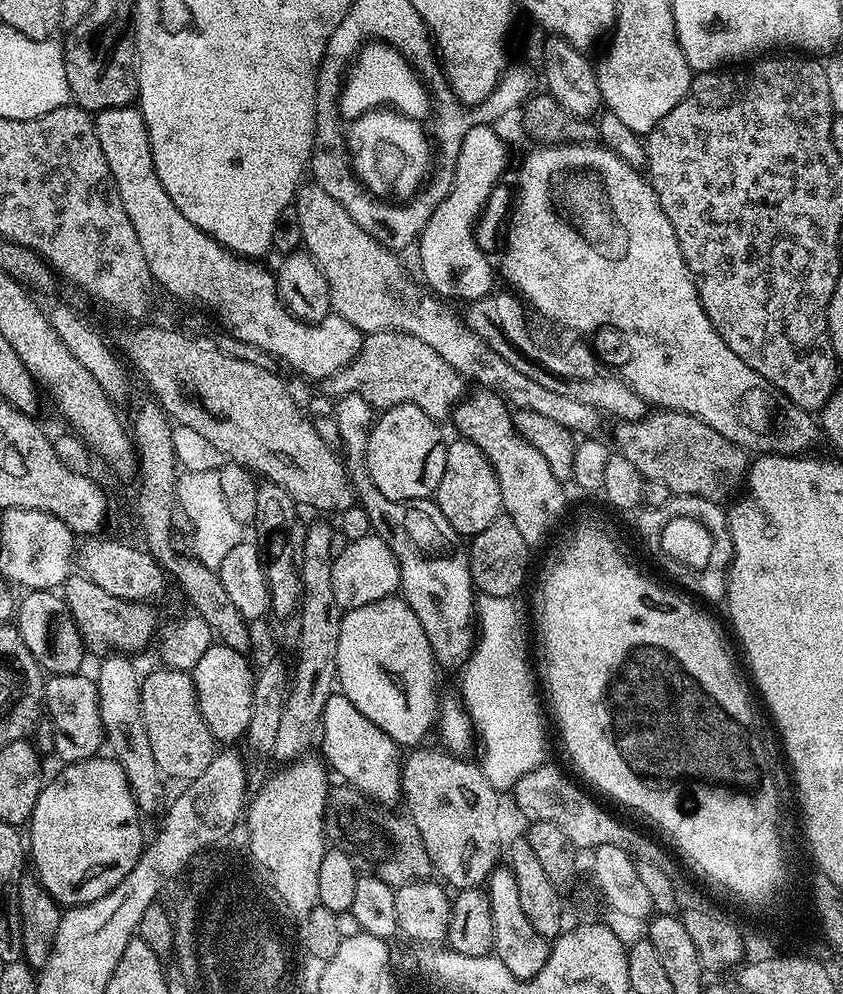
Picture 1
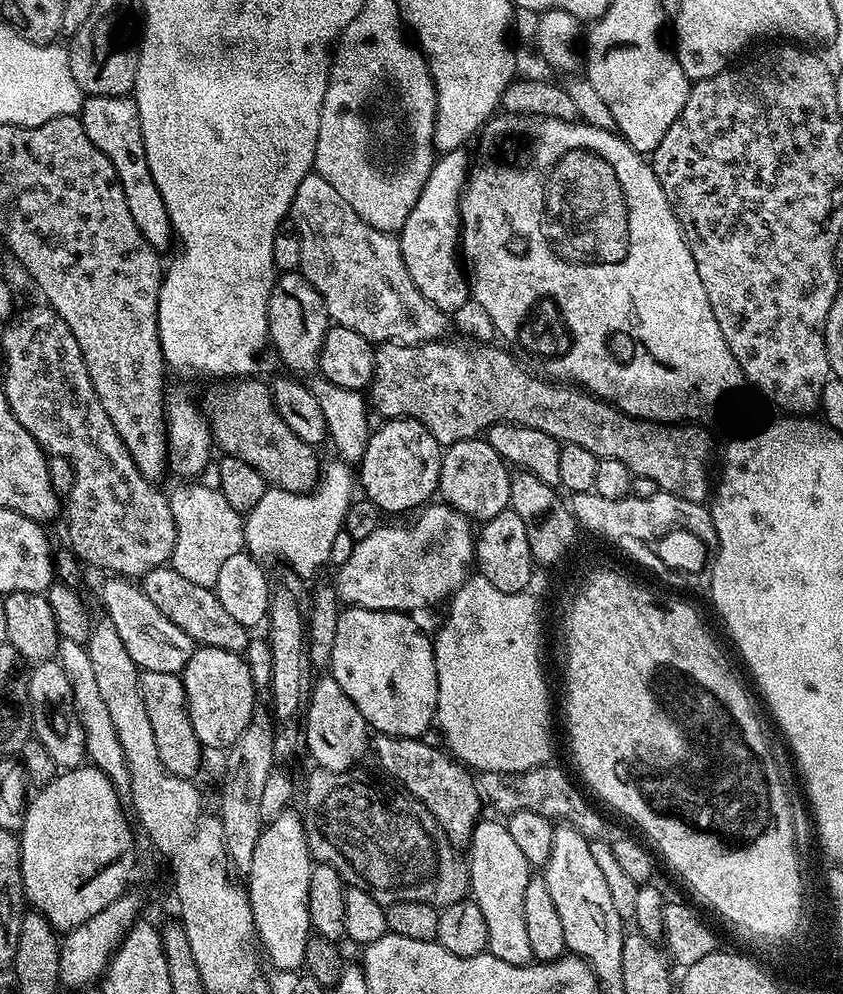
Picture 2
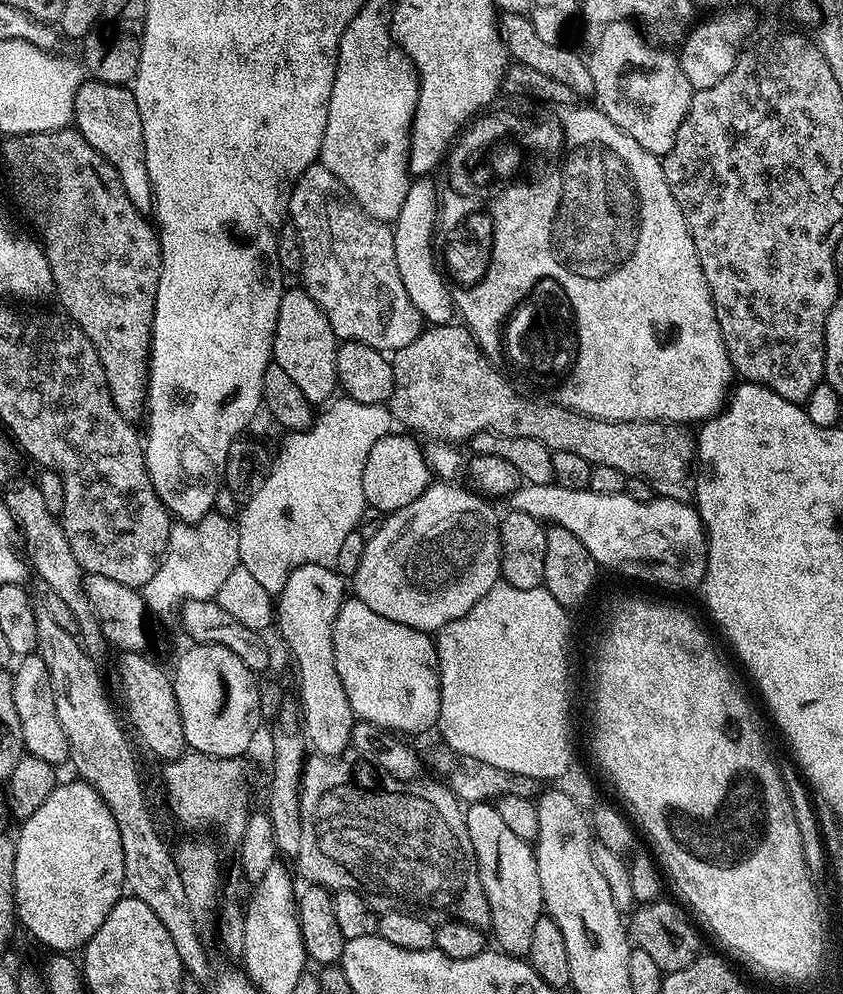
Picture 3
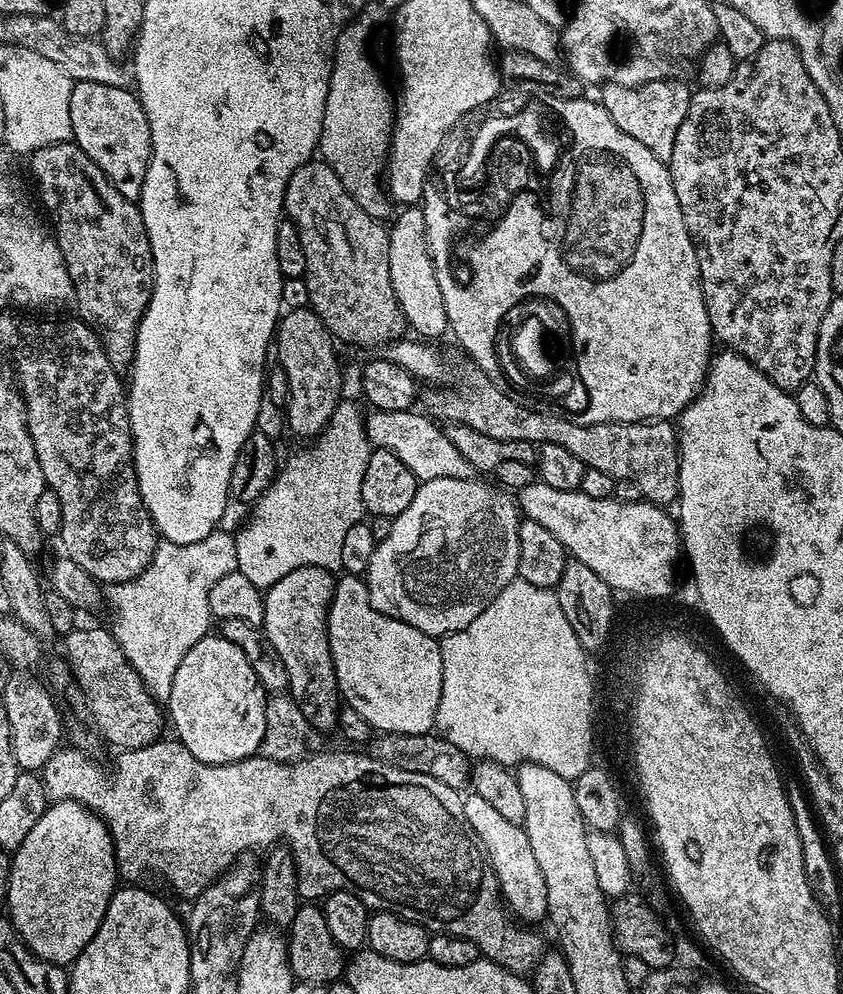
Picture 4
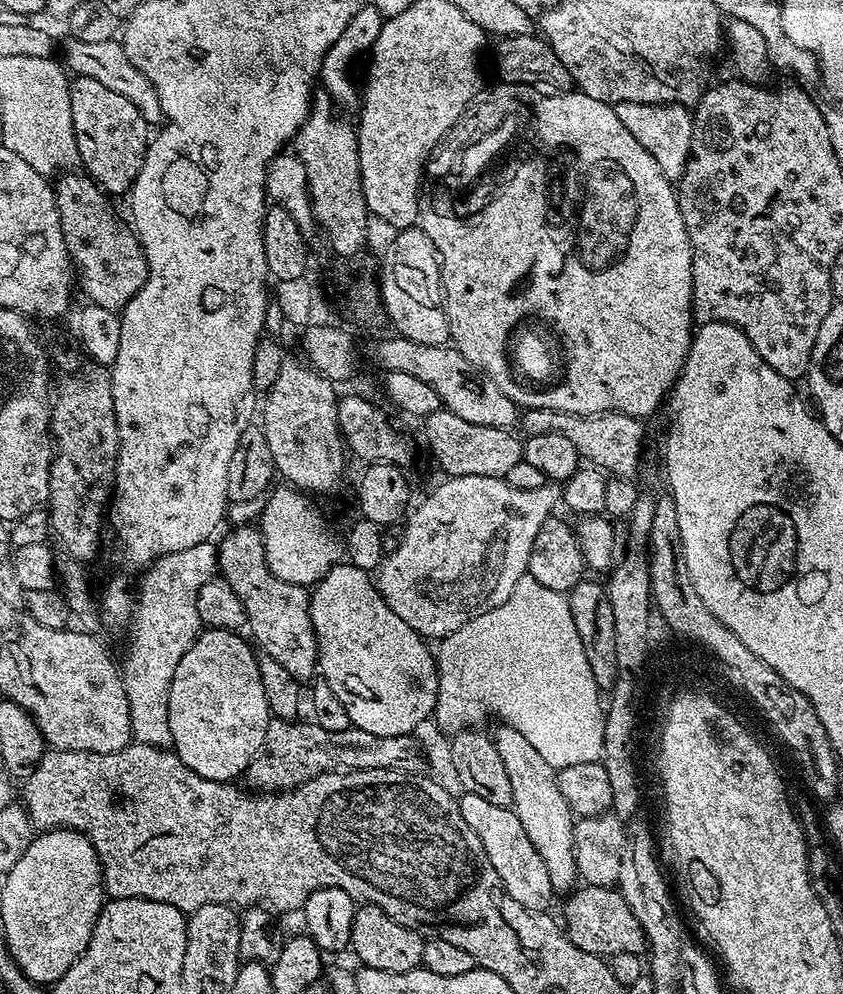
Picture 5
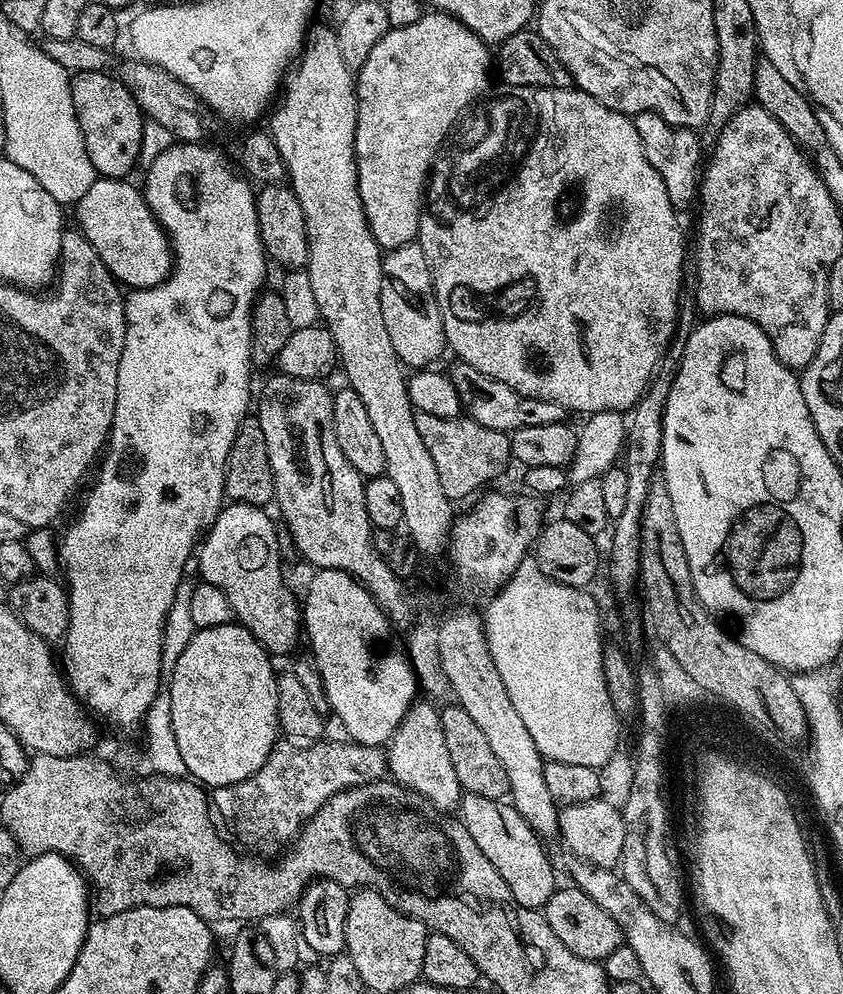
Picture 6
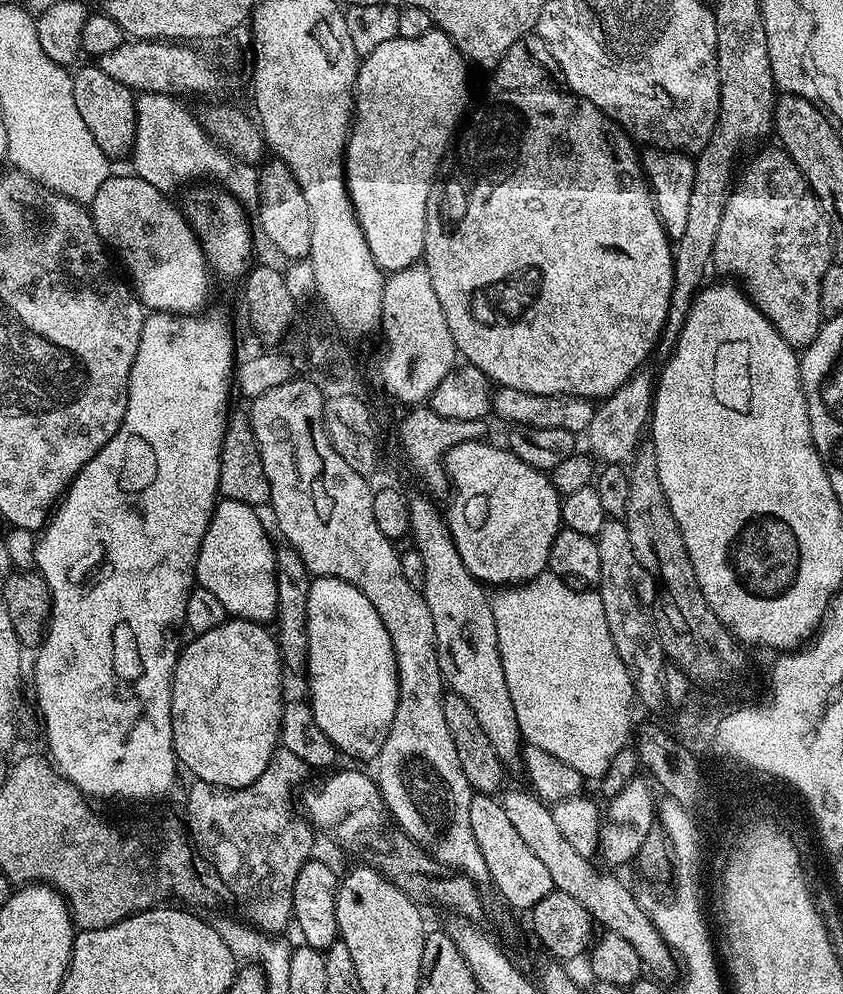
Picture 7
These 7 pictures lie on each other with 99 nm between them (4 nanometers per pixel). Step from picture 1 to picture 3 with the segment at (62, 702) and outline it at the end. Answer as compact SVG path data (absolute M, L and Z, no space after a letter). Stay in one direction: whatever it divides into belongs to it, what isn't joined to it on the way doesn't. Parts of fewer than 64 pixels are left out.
M35 654L25 655L20 665L15 665L16 672L11 673L14 707L18 710L18 722L22 722L22 738L24 751L34 758L42 758L42 762L50 762L54 766L67 761L68 744L66 734L62 730L62 722L58 722L58 710L54 710L54 694L50 690L50 674L46 670L46 662Z

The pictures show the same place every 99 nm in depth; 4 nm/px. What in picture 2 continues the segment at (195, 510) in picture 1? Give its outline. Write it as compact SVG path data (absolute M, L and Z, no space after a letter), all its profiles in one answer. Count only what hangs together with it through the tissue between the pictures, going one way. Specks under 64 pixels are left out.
M190 482L188 486L182 486L169 495L169 504L171 513L174 514L176 536L175 546L172 551L170 566L184 578L194 582L195 585L206 585L213 587L218 578L218 573L222 570L222 565L231 557L231 555L241 552L245 549L244 542L244 521L243 515L234 510L226 501L225 496L217 487L204 486L196 484L200 482Z

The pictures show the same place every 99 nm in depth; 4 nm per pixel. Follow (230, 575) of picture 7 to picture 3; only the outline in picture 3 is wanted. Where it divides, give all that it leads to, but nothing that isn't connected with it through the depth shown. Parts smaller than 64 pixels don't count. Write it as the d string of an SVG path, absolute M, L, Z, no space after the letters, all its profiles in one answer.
M310 564L298 566L286 578L286 584L274 600L274 624L280 627L280 636L288 643L288 652L296 663L296 684L300 687L299 711L302 713L302 728L306 733L306 740L312 744L321 756L342 756L349 751L352 742L352 726L354 713L350 702L346 698L346 690L342 686L342 678L338 678L338 670L334 662L334 642L332 641L332 627L341 604L346 599L344 593L345 577L336 569L326 566Z

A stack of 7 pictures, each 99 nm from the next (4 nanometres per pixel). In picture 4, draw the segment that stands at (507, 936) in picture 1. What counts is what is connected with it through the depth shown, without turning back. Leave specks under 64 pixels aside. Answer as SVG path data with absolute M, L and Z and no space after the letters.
M475 794L463 797L466 810L466 822L474 830L474 834L484 847L484 853L492 864L496 875L499 895L502 897L509 913L517 921L528 926L536 926L548 915L546 902L546 878L542 878L542 870L538 870L538 858L534 858L534 850L530 847L530 838L526 838L523 827L514 822L506 822L502 814L498 814L482 798Z

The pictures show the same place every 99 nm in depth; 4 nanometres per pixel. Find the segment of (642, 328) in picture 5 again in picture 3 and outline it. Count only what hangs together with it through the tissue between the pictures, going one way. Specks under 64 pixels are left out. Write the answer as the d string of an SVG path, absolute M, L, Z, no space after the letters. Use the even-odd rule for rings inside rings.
M524 102L524 103L521 103L521 104L524 104L524 105L522 105L522 106L521 106L521 108L500 108L500 109L498 109L498 110L497 110L497 112L496 112L496 116L488 116L488 115L485 115L485 116L484 116L484 117L483 117L483 118L480 118L480 119L484 119L484 118L485 118L485 120L480 120L480 119L477 119L477 120L476 120L476 121L475 121L475 124L476 124L476 123L477 123L477 124L476 124L476 132L475 132L475 130L474 130L474 129L472 129L472 126L468 126L468 127L465 127L465 128L464 128L464 129L463 129L463 132L462 132L462 135L461 135L461 136L460 136L460 137L459 137L459 139L457 139L457 140L456 140L456 141L455 141L455 143L453 143L453 145L452 145L452 147L451 147L451 149L450 149L450 151L449 151L449 152L448 152L448 153L447 153L447 156L446 156L446 168L447 168L447 164L448 164L448 189L447 189L447 190L446 190L446 192L445 192L445 196L444 196L444 193L443 193L443 195L441 195L441 196L440 196L440 197L439 197L439 200L438 200L438 215L437 215L437 217L436 217L436 234L435 234L435 236L442 236L442 232L450 232L450 230L446 230L446 228L444 228L444 226L446 226L446 224L448 224L448 220L450 220L450 218L452 218L452 214L456 214L456 210L464 210L464 208L458 208L458 204L462 204L462 202L458 202L458 200L456 200L456 196L464 196L464 200L466 200L466 204L468 204L468 208L480 208L480 194L478 194L478 187L480 187L480 190L484 190L484 192L486 192L486 194L488 194L488 224L490 224L490 240L488 240L488 252L486 252L486 266L484 266L484 270L482 270L482 274L480 274L480 276L478 276L478 278L476 278L476 280L474 280L474 282L472 282L472 284L470 284L470 286L468 286L468 288L466 288L466 290L460 290L460 288L451 288L451 290L452 290L452 303L453 303L453 305L454 305L454 308L455 308L455 311L456 311L456 312L457 312L457 313L458 313L458 316L459 316L459 319L460 319L460 320L461 320L461 321L462 321L462 323L463 323L463 325L464 325L464 327L465 327L465 328L467 328L467 329L468 329L468 331L469 331L469 332L471 332L471 333L472 333L472 336L473 336L473 337L474 337L474 338L475 338L475 339L476 339L476 344L477 344L477 346L478 346L478 347L480 347L480 348L481 348L481 350L483 350L483 351L484 351L484 352L485 352L485 350L487 350L487 349L488 349L488 340L492 340L492 316L504 316L504 308L508 308L508 304L512 304L512 300L516 300L516 296L520 296L520 292L524 292L524 288L528 288L528 284L532 284L532 280L536 280L536 276L544 276L544 272L548 272L548 276L556 276L556 280L560 280L560 284L564 284L564 288L568 288L568 296L572 296L572 304L576 304L576 316L580 316L580 364L576 364L576 376L572 376L572 380L568 380L568 388L564 388L564 400L568 400L568 408L573 408L573 410L575 410L575 412L581 412L581 414L582 414L582 415L583 415L583 416L593 416L593 417L594 417L594 418L598 418L598 419L599 419L599 420L659 420L659 421L661 421L661 422L667 422L667 423L670 423L670 424L679 424L679 425L681 425L681 426L688 426L688 425L691 425L691 423L690 423L690 422L691 422L691 420L696 420L696 421L695 421L695 422L703 422L703 421L706 421L706 420L708 420L708 419L709 419L709 417L711 417L711 416L715 416L715 415L716 415L716 413L717 413L717 412L719 412L719 411L721 411L721 409L723 409L723 407L724 407L724 405L725 405L725 403L726 403L726 397L727 397L727 396L728 396L728 395L729 395L729 392L730 392L730 389L731 389L731 388L732 388L732 387L733 387L733 384L734 384L734 373L733 373L733 371L732 371L732 363L731 363L731 362L730 362L730 358L729 358L729 357L728 357L728 351L727 351L727 350L726 350L726 346L725 346L725 345L724 345L724 343L723 343L723 342L722 342L722 334L721 334L721 333L720 333L720 327L719 327L719 326L718 326L718 322L717 322L717 321L716 321L716 311L715 311L715 310L714 310L714 306L713 306L713 305L712 305L712 295L711 295L711 294L710 294L710 290L709 290L709 289L708 289L708 283L707 283L707 282L706 282L706 278L705 278L705 277L704 277L704 275L703 275L703 274L702 274L702 266L701 266L701 265L700 265L700 263L699 263L699 262L698 262L698 254L697 254L697 253L696 253L696 251L695 251L695 250L694 250L694 238L690 238L690 230L689 230L689 229L688 229L688 227L687 227L687 226L686 226L686 218L685 218L685 217L684 217L684 215L683 215L683 214L682 214L682 210L681 210L681 209L680 209L680 207L679 207L679 206L678 206L678 202L674 202L674 194L670 194L670 186L666 186L666 178L665 178L665 177L664 177L664 165L663 165L663 163L662 163L662 160L661 160L661 157L659 157L659 156L655 156L655 155L654 155L654 154L650 154L650 150L642 150L642 146L638 146L638 142L634 142L634 138L630 138L630 134L626 134L626 133L625 133L625 132L623 132L623 131L622 131L622 130L618 130L618 126L614 126L614 122L610 122L610 118L606 118L606 114L605 114L605 113L604 113L604 112L602 112L602 111L600 111L600 109L599 109L599 107L596 107L596 106L591 106L591 107L592 107L592 108L580 108L580 107L581 107L581 106L577 106L577 105L576 105L576 104L541 104L541 103L539 103L539 102ZM487 116L488 116L488 117L487 117ZM479 120L480 120L480 121L479 121ZM476 164L480 164L480 168L481 168L481 172L480 172L480 176L476 176ZM460 316L461 316L461 317L460 317Z

